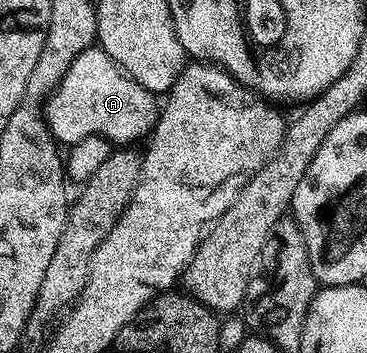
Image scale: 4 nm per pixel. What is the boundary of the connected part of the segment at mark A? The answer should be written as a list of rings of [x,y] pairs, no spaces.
[[[95,45],[70,64],[66,76],[62,76],[55,90],[48,95],[42,117],[53,139],[60,144],[86,140],[86,136],[95,134],[101,134],[113,144],[136,144],[140,137],[149,135],[156,124],[158,98],[152,91],[142,88],[142,84],[135,82],[109,54]]]

